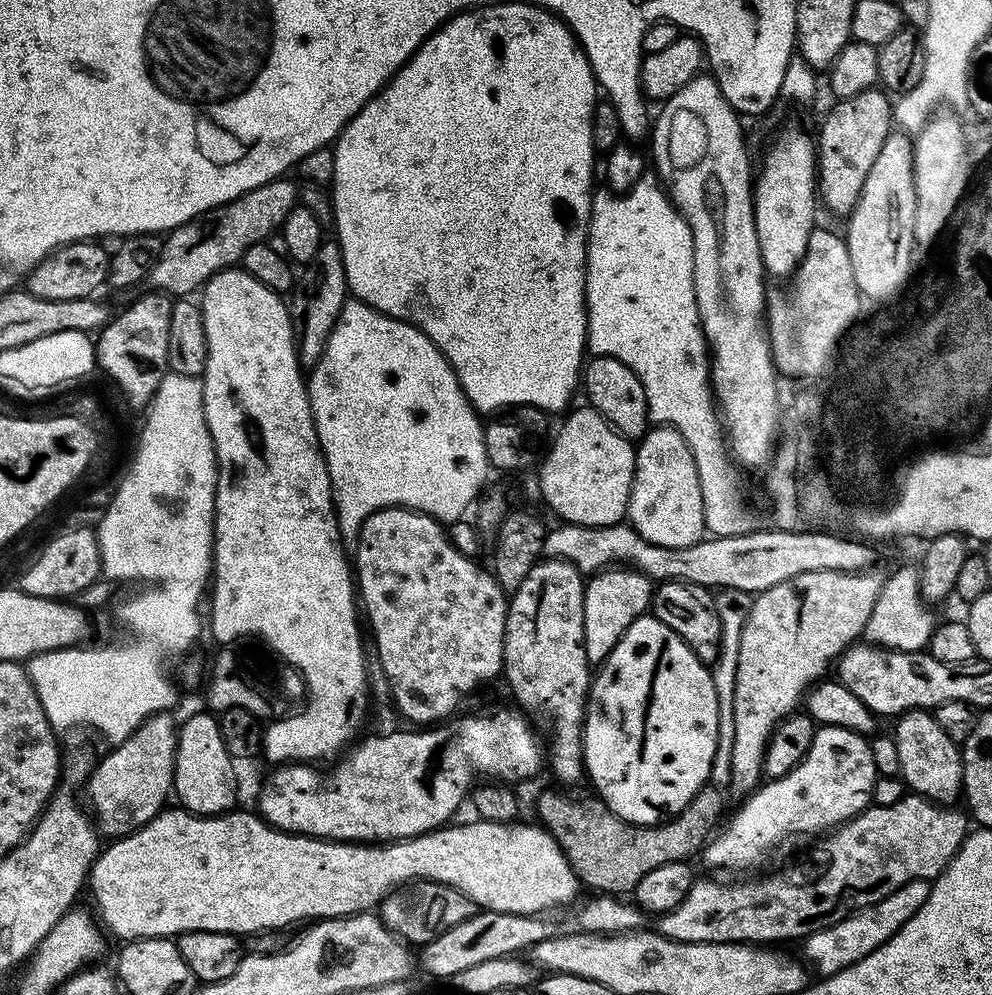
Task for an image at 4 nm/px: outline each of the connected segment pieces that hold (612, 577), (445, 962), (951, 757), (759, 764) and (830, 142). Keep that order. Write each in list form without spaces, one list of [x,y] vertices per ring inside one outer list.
[[[609,566],[604,571],[595,573],[585,583],[582,622],[589,665],[603,664],[606,657],[614,650],[614,646],[618,646],[622,634],[626,634],[632,623],[649,611],[653,591],[653,581],[627,566]]]
[[[477,911],[475,916],[450,926],[450,930],[440,932],[435,940],[423,945],[418,952],[418,964],[432,976],[454,978],[469,966],[478,962],[490,962],[490,958],[502,958],[527,953],[538,942],[557,935],[556,924],[547,915],[523,916],[505,912]]]
[[[928,710],[905,712],[895,724],[894,739],[898,746],[898,759],[902,762],[900,776],[905,785],[915,795],[933,804],[955,805],[964,791],[964,757],[950,734],[938,726],[935,715]]]
[[[865,570],[854,572],[803,572],[794,578],[790,578],[786,582],[778,582],[778,586],[770,586],[770,590],[759,593],[753,599],[752,609],[749,617],[746,618],[741,634],[741,649],[738,651],[738,670],[737,681],[734,684],[734,746],[733,757],[730,758],[730,780],[727,787],[732,790],[736,798],[749,796],[751,792],[756,791],[762,783],[762,773],[764,770],[764,755],[768,749],[768,742],[772,738],[772,732],[779,726],[785,718],[793,715],[797,711],[796,708],[801,707],[802,698],[807,697],[813,684],[825,679],[824,672],[833,667],[840,655],[849,648],[849,646],[857,643],[863,637],[864,627],[870,618],[870,610],[874,610],[874,602],[878,602],[878,594],[880,593],[881,577],[875,576],[875,571]]]
[[[869,88],[849,100],[833,103],[832,113],[824,120],[818,136],[818,196],[836,216],[847,217],[862,194],[862,185],[882,142],[894,128],[894,104],[887,91]]]

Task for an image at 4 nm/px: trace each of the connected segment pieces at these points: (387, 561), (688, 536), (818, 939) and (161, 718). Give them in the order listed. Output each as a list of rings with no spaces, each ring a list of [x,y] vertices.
[[[407,506],[380,508],[366,518],[354,549],[354,583],[376,639],[375,659],[390,682],[391,703],[412,726],[436,726],[447,721],[475,688],[504,671],[509,597],[487,567],[479,568],[452,545],[444,528],[433,516]]]
[[[652,426],[640,437],[636,448],[636,479],[628,499],[627,519],[638,535],[658,546],[689,548],[705,539],[698,470],[690,446],[686,446],[686,438],[682,438],[678,430]]]
[[[926,880],[906,882],[906,886],[894,890],[894,894],[890,894],[885,900],[858,910],[834,926],[813,932],[803,941],[803,959],[813,960],[821,977],[833,976],[846,966],[857,964],[859,960],[866,958],[866,954],[878,950],[891,936],[898,934],[898,930],[902,930],[902,926],[906,926],[906,922],[910,922],[910,918],[914,918],[918,910],[922,910],[922,902],[926,902],[931,889],[931,883]]]
[[[168,714],[150,716],[130,734],[130,738],[115,745],[104,757],[95,761],[92,774],[86,781],[88,796],[92,799],[91,811],[94,813],[94,824],[105,837],[119,838],[137,832],[145,824],[152,821],[156,815],[169,803],[173,791],[172,772],[176,769],[176,733],[177,721],[172,721]]]

